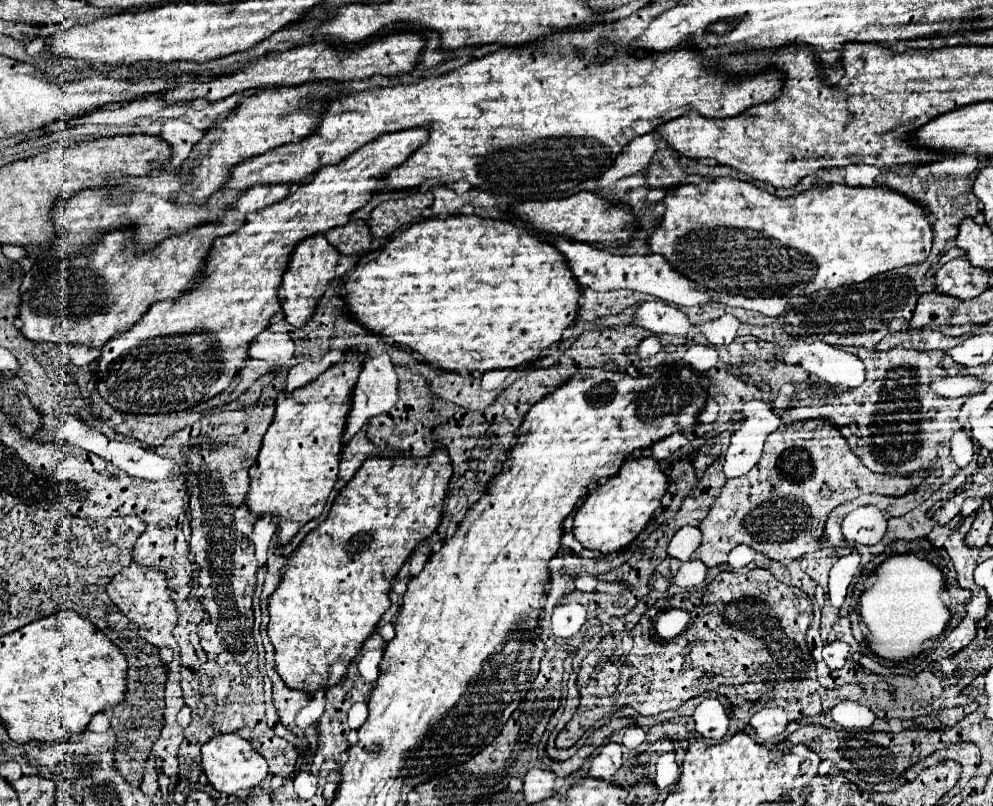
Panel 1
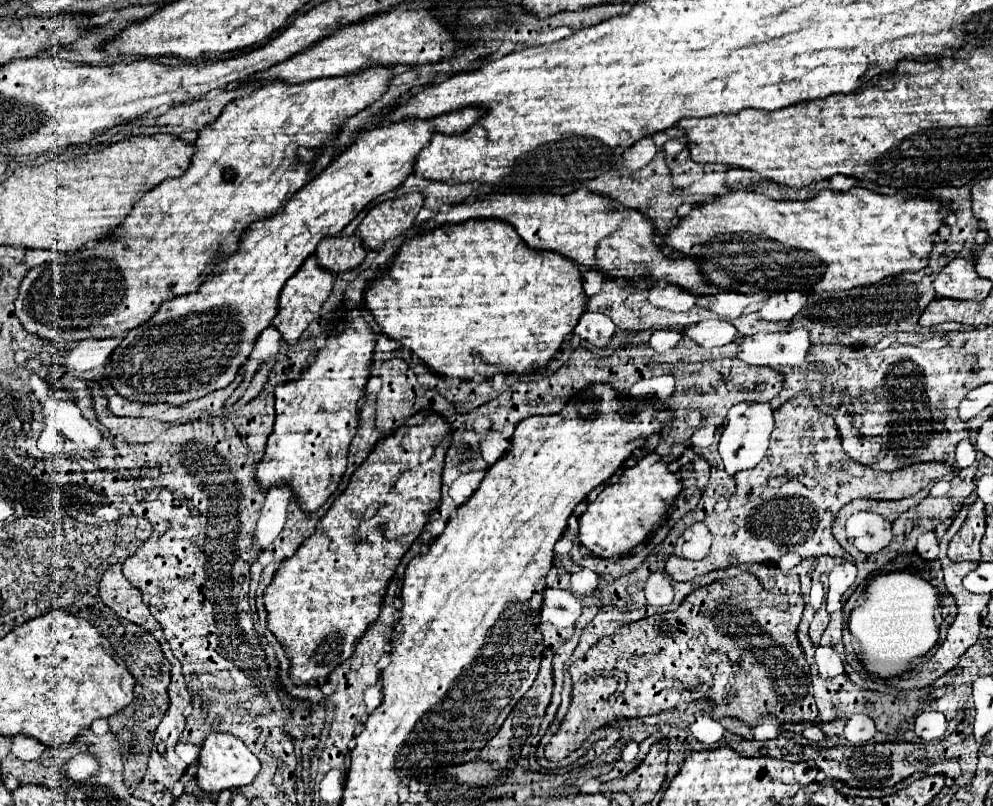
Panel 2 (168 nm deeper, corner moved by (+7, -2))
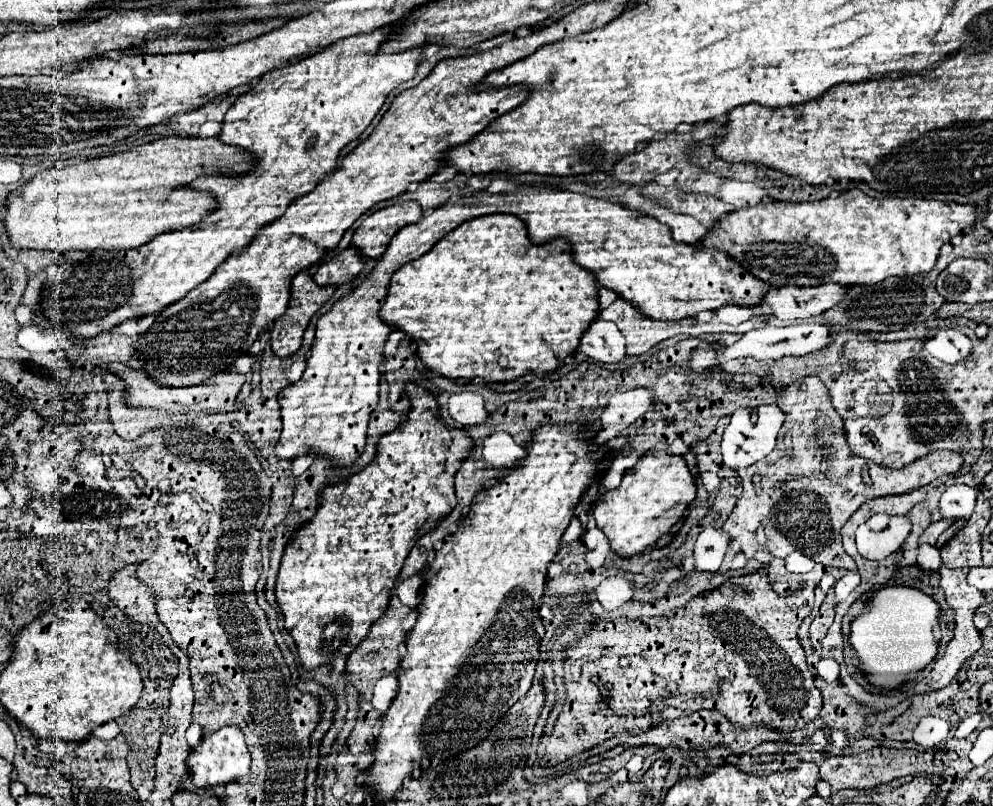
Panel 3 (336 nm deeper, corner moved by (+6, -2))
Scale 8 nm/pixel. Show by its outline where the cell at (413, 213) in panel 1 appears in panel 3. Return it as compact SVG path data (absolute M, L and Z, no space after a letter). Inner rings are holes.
M415 200L385 206L369 214L353 234L353 246L357 246L367 258L379 258L389 240L407 224L415 224L421 218L421 206Z

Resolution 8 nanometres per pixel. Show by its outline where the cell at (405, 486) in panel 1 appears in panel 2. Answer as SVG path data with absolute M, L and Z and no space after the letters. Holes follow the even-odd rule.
M420 410L392 434L394 436L378 440L366 462L352 474L348 488L318 520L316 532L304 540L292 558L280 564L274 580L264 592L268 628L280 640L286 656L290 658L290 676L294 684L308 684L326 678L338 664L352 656L354 646L380 614L386 588L396 572L396 566L428 524L428 514L440 506L444 456L452 442L448 422L434 410Z

